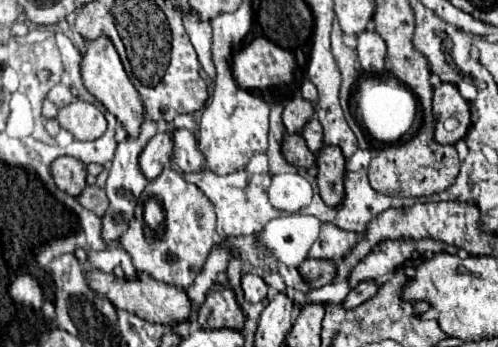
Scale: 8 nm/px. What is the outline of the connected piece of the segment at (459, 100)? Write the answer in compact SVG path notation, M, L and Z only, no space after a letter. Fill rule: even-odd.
M440 84L434 90L432 112L434 112L434 140L438 144L456 144L466 136L470 126L470 104L460 96L454 84ZM446 118L458 120L456 130L448 134L444 134L442 130L442 124Z

